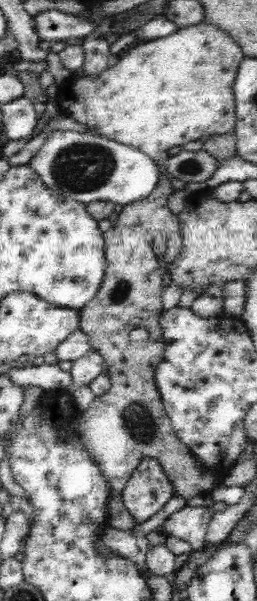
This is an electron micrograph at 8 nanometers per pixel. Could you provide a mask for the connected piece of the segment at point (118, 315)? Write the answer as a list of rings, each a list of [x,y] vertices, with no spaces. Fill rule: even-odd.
[[[160,171],[157,184],[147,198],[121,208],[115,224],[103,233],[105,273],[99,291],[78,309],[80,329],[90,338],[93,350],[104,358],[107,373],[101,373],[90,384],[96,399],[75,420],[67,422],[59,434],[70,440],[77,434],[78,442],[91,454],[91,459],[110,488],[108,524],[121,531],[133,529],[139,524],[126,510],[122,491],[144,458],[157,460],[173,485],[175,497],[188,500],[210,493],[221,484],[217,474],[203,471],[196,464],[191,449],[176,435],[153,378],[155,366],[161,362],[166,345],[158,323],[162,316],[159,312],[164,290],[161,280],[182,248],[178,218],[167,205],[169,196],[175,191],[167,173]],[[157,234],[169,238],[168,250],[160,259],[153,254],[151,243]],[[139,327],[145,328],[148,336],[134,343],[129,335],[132,329]]]

